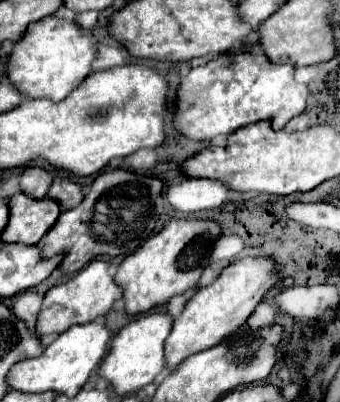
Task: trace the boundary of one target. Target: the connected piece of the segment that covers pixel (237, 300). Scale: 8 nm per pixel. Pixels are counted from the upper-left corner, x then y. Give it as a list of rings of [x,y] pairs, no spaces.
[[[245,257],[231,263],[221,271],[221,275],[207,287],[197,289],[187,301],[183,313],[173,321],[173,329],[165,341],[167,371],[175,371],[187,357],[219,345],[227,335],[235,333],[259,305],[263,295],[275,285],[275,265],[269,259]]]

